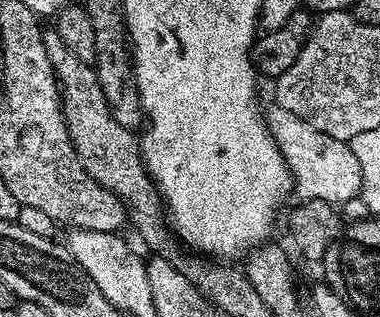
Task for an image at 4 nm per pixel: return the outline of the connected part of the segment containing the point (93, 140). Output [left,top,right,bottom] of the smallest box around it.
[42,29,172,256]

